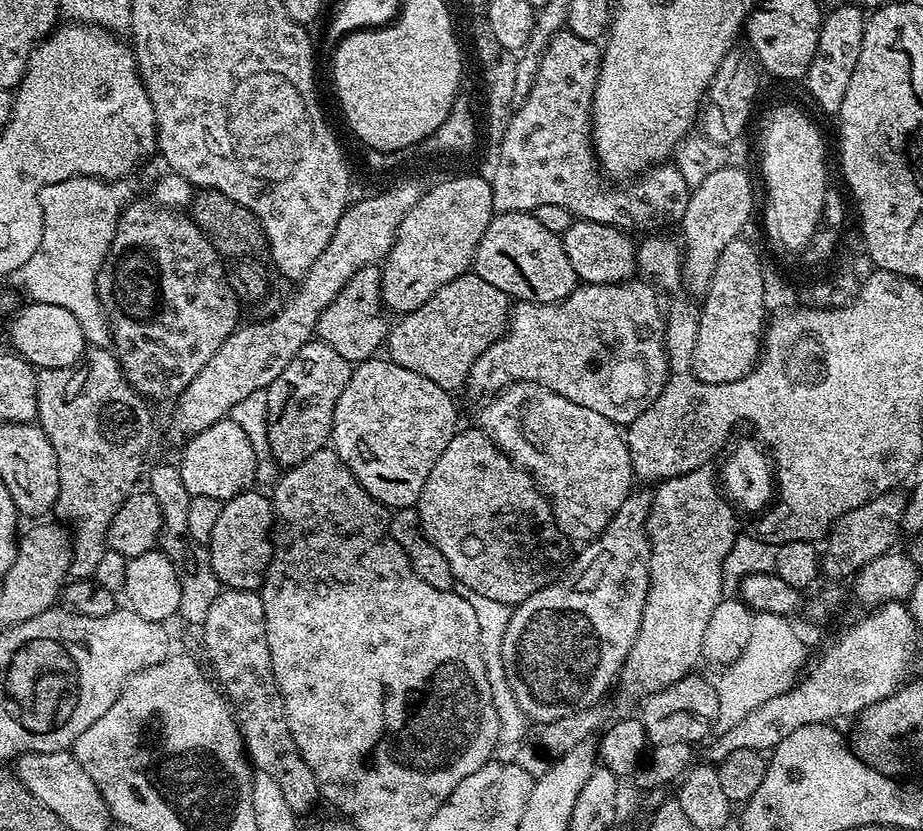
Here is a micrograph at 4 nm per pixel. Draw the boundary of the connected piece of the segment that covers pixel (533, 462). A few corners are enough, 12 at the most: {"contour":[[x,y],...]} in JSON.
{"contour":[[546,386],[495,393],[478,427],[569,541],[634,488],[625,433]]}

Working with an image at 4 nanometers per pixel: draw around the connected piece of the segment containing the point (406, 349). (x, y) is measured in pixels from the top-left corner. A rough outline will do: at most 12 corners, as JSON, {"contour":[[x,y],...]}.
{"contour":[[475,271],[386,337],[386,356],[455,393],[510,323]]}

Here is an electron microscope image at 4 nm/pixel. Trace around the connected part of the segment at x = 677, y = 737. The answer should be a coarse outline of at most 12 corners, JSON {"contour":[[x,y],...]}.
{"contour":[[689,673],[643,701],[651,745],[696,744],[713,729],[718,696]]}

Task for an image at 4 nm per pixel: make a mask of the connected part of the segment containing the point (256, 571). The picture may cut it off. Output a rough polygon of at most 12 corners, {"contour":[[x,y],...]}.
{"contour":[[267,495],[224,501],[207,550],[225,589],[255,592],[272,561]]}

